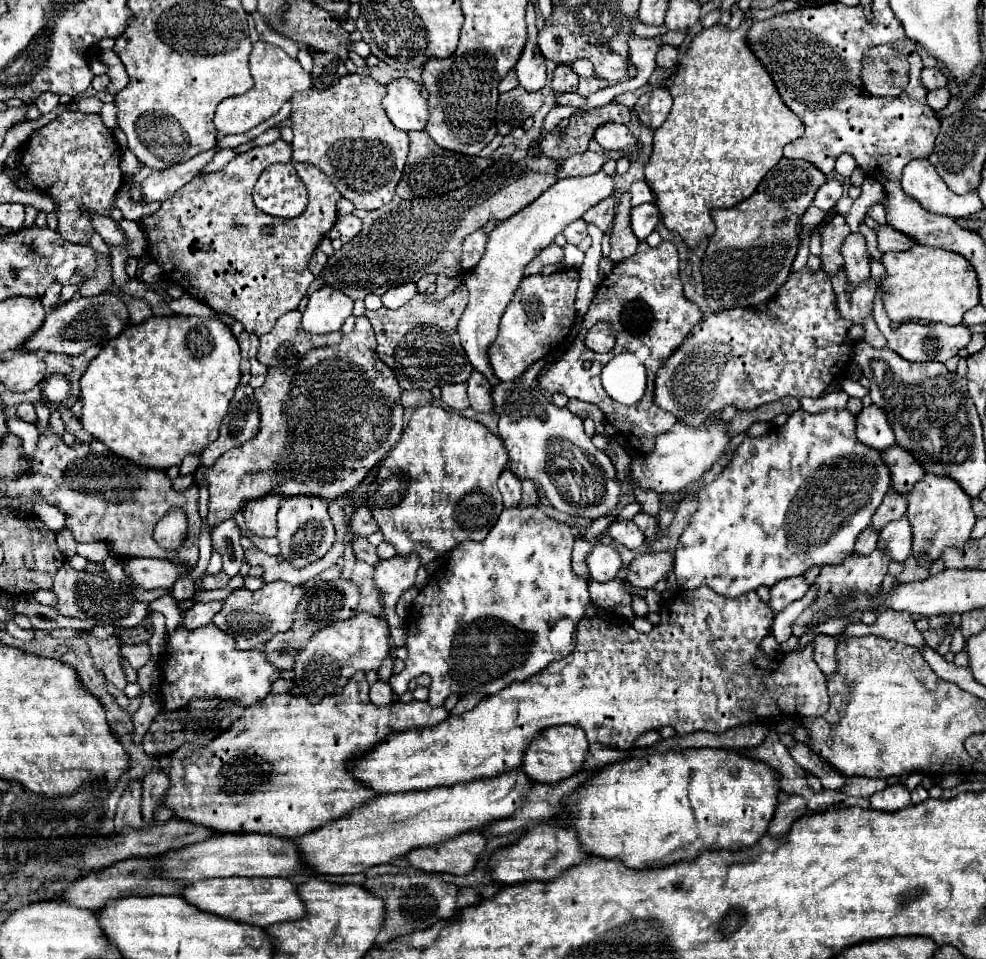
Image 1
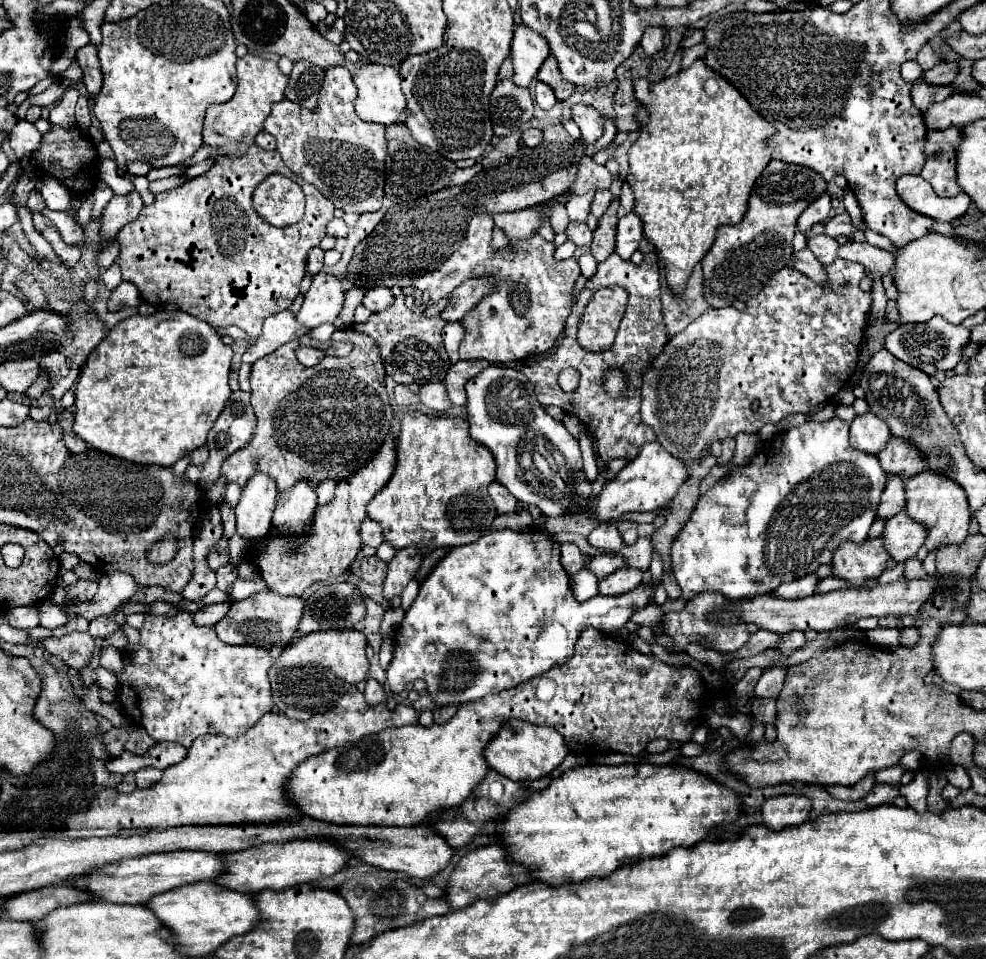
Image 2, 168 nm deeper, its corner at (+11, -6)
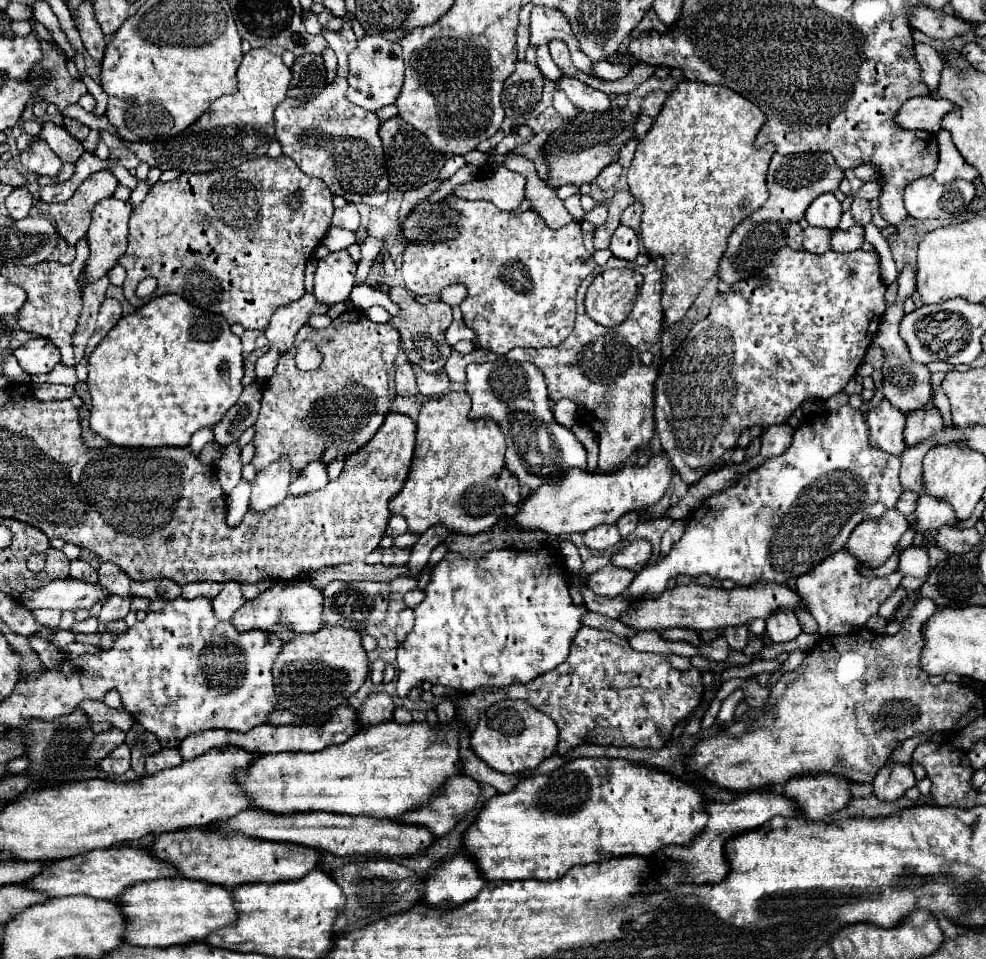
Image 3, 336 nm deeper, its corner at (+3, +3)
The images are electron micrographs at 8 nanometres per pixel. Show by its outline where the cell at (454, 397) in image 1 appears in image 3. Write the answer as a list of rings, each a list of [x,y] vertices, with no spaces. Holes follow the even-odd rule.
[[[413,368],[415,370],[415,382],[419,388],[421,396],[433,398],[433,396],[441,396],[449,390],[449,378],[445,372],[437,372],[437,374],[427,374],[421,368]]]

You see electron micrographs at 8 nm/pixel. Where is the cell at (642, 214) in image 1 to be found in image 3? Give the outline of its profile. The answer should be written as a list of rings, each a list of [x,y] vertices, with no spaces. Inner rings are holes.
[[[619,226],[611,238],[609,250],[615,258],[635,260],[635,256],[639,254],[639,236],[627,226]]]

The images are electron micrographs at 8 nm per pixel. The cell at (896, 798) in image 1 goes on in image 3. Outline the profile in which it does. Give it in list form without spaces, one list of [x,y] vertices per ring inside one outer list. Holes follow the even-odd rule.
[[[887,762],[873,780],[873,794],[883,802],[899,800],[909,788],[917,784],[909,764]]]

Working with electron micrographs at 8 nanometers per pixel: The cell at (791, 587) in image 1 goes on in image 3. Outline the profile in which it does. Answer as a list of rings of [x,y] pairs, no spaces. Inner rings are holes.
[[[841,550],[841,554],[831,554],[821,562],[821,566],[815,566],[809,574],[797,578],[797,594],[809,602],[809,612],[817,620],[821,636],[850,634],[865,628],[869,618],[877,614],[881,602],[885,602],[901,584],[903,576],[899,570],[885,578],[873,578],[863,576],[859,572],[861,566],[863,564],[857,562],[857,558],[853,558],[847,550]]]

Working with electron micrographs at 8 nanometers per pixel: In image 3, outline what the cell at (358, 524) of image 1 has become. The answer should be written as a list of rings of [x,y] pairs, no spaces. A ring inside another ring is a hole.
[[[391,516],[389,526],[387,526],[387,534],[389,534],[391,538],[395,538],[395,536],[405,534],[405,532],[407,532],[407,522],[405,522],[405,518],[401,518],[401,516]]]

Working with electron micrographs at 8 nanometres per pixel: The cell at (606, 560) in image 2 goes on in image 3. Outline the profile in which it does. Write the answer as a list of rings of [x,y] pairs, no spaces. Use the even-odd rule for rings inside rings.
[[[633,540],[629,546],[625,546],[621,552],[617,552],[611,562],[617,568],[627,568],[633,572],[639,572],[651,558],[653,546],[647,540]]]

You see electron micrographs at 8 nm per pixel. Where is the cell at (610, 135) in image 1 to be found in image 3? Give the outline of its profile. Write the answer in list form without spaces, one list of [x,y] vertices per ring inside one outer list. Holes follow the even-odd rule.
[[[563,76],[563,78],[559,80],[559,84],[561,84],[563,92],[569,96],[569,100],[571,100],[575,106],[583,108],[585,112],[591,112],[591,110],[593,110],[593,112],[595,112],[595,110],[605,112],[605,110],[609,110],[609,106],[611,106],[611,100],[609,100],[603,92],[593,90],[591,86],[579,82],[577,78]]]

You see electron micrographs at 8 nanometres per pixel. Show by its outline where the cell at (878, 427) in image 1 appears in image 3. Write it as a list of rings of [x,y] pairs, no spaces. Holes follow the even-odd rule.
[[[881,400],[869,414],[867,426],[871,430],[871,444],[893,454],[901,456],[905,450],[903,442],[903,428],[905,428],[905,414],[891,406],[889,400]]]

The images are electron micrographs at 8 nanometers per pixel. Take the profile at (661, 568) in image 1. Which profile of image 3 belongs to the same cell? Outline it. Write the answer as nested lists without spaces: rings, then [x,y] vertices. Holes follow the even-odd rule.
[[[613,564],[593,572],[587,576],[587,586],[597,594],[597,596],[605,596],[605,598],[615,598],[619,594],[623,594],[629,586],[629,582],[633,582],[635,572],[629,570],[621,570]]]

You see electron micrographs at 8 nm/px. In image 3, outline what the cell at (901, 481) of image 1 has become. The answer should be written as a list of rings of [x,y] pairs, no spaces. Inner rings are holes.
[[[923,406],[921,410],[915,410],[913,414],[907,414],[907,426],[905,426],[905,444],[915,446],[923,442],[925,438],[941,432],[945,428],[941,412],[935,406]]]

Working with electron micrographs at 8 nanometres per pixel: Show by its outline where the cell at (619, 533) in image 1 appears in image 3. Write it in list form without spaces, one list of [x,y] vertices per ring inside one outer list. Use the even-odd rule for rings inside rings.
[[[597,526],[583,534],[583,542],[591,550],[607,550],[621,540],[617,526]]]

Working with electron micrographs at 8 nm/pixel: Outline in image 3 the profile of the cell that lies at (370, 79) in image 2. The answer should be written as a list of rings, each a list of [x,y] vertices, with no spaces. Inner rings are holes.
[[[365,34],[363,38],[359,38],[355,50],[349,54],[347,84],[349,84],[349,88],[347,88],[345,96],[349,98],[349,102],[353,102],[365,110],[373,112],[377,108],[393,104],[403,86],[401,44],[389,42],[389,40],[381,38],[379,34]]]

